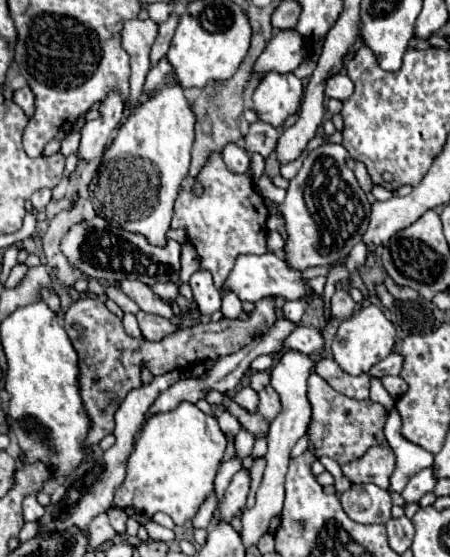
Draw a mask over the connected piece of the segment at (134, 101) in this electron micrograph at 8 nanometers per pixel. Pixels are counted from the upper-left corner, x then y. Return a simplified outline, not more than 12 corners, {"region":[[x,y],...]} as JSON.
{"region":[[127,20],[121,46],[131,58],[129,110],[143,100],[153,20]]}

